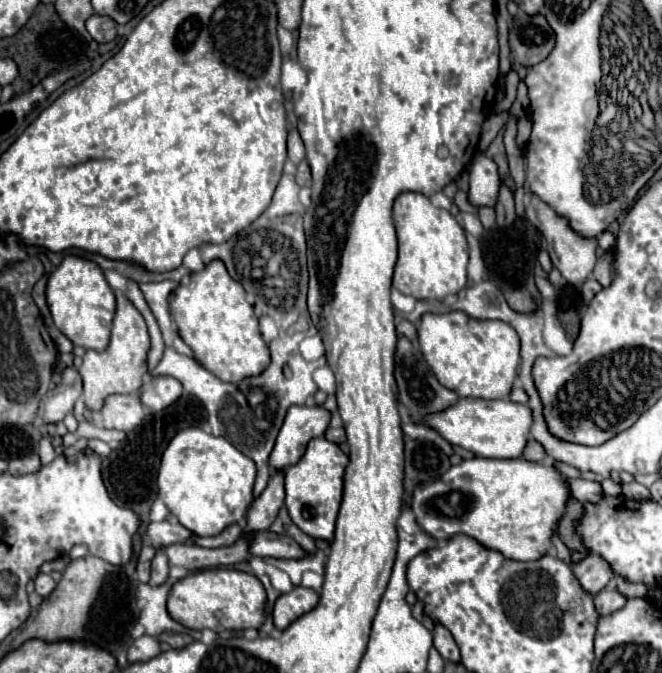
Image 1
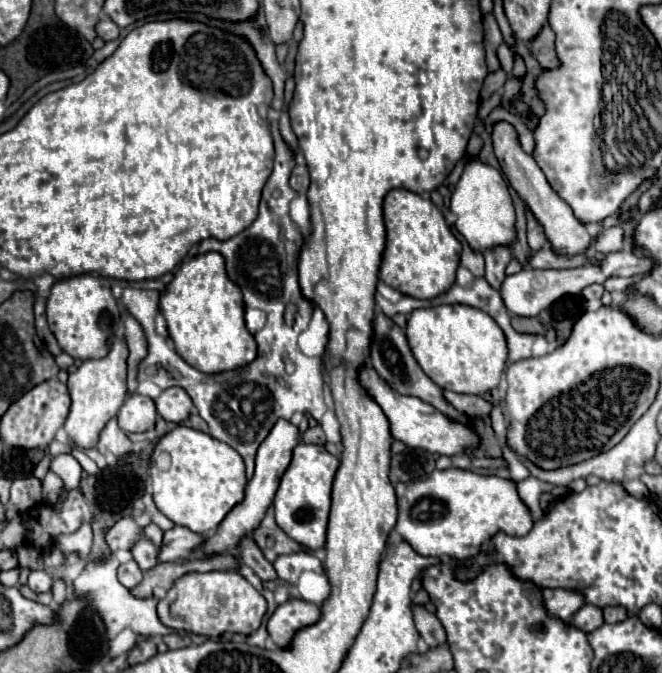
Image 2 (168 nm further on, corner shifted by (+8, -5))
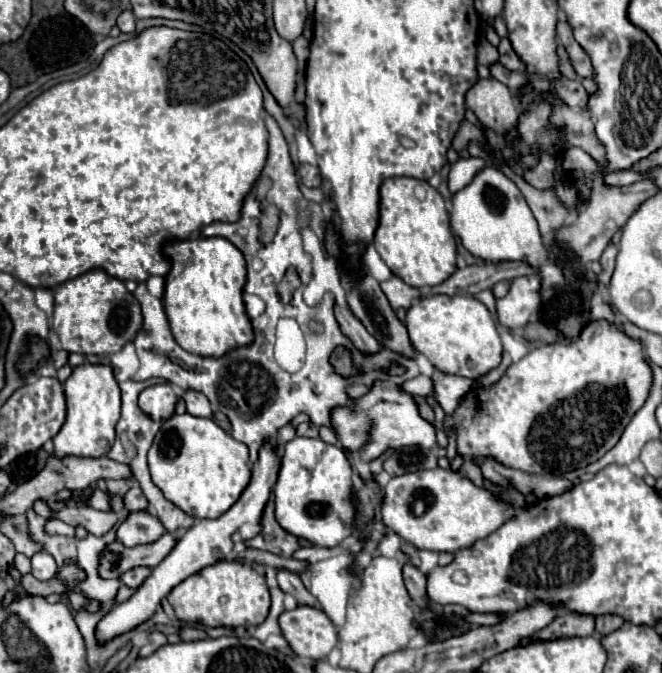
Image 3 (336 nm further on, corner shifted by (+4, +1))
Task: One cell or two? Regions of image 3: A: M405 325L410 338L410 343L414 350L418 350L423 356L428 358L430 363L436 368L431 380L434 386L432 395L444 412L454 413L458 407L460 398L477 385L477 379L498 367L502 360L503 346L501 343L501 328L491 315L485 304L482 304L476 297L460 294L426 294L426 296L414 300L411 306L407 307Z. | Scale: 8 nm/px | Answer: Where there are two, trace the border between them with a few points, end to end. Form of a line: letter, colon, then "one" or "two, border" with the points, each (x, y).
A: two, border (436, 369), (439, 368), (450, 374), (463, 375), (476, 380)

